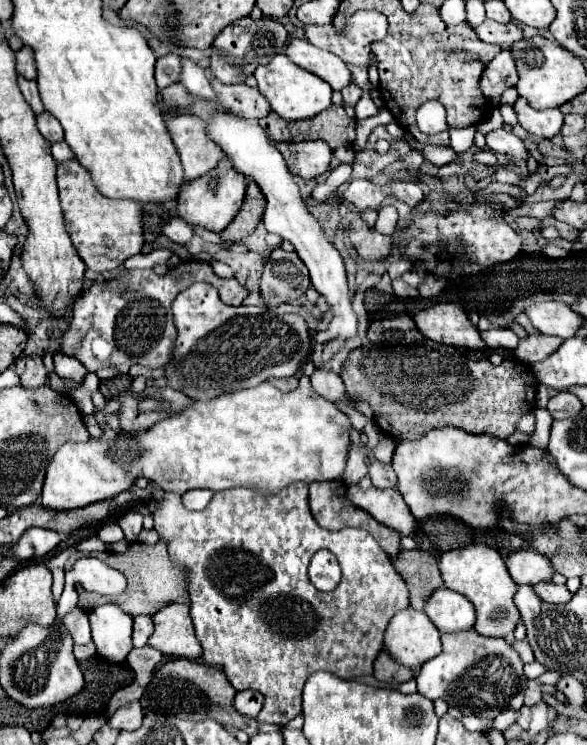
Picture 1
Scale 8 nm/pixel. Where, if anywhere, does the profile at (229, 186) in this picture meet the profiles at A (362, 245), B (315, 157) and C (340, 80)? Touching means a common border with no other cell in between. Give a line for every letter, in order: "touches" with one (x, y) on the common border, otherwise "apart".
A: apart
B: apart
C: apart

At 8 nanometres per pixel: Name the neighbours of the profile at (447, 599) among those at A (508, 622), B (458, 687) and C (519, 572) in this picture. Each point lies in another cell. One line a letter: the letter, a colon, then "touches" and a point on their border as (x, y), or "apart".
A: touches (467, 598)
B: touches (456, 632)
C: apart

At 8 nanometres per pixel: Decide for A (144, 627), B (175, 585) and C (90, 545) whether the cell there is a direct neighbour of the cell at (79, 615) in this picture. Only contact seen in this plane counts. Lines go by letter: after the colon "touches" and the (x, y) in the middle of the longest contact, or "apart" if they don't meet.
A: apart
B: touches (82, 608)
C: apart

